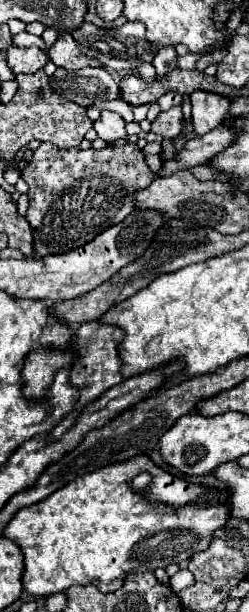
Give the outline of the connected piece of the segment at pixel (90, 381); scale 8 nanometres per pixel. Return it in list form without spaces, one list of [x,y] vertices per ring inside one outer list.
[[[88,321],[88,323],[82,323],[80,329],[76,331],[76,351],[78,351],[78,357],[72,365],[72,371],[70,371],[70,383],[74,387],[78,387],[80,391],[80,407],[86,407],[88,403],[96,401],[102,393],[106,393],[110,387],[118,385],[122,381],[122,359],[120,359],[120,353],[118,353],[118,343],[122,341],[124,333],[122,329],[116,329],[112,325],[100,325],[98,321]]]

